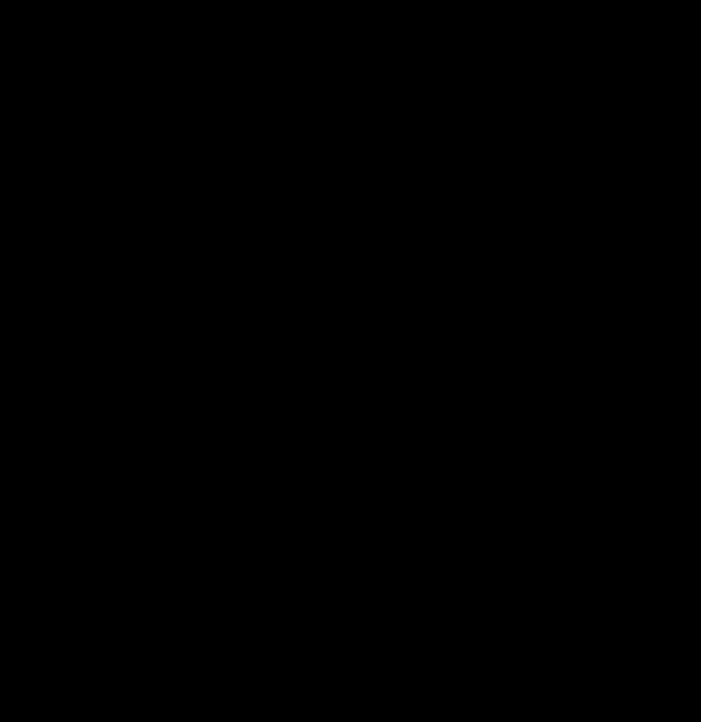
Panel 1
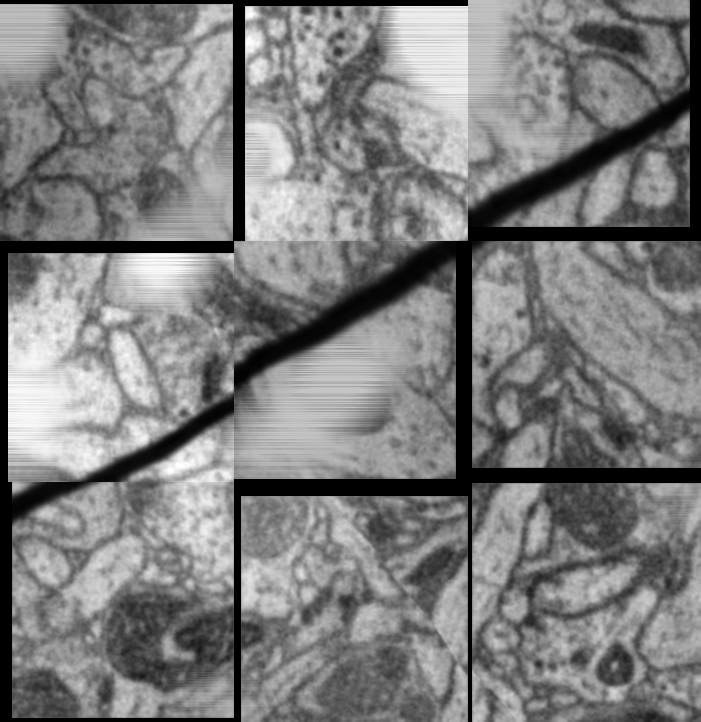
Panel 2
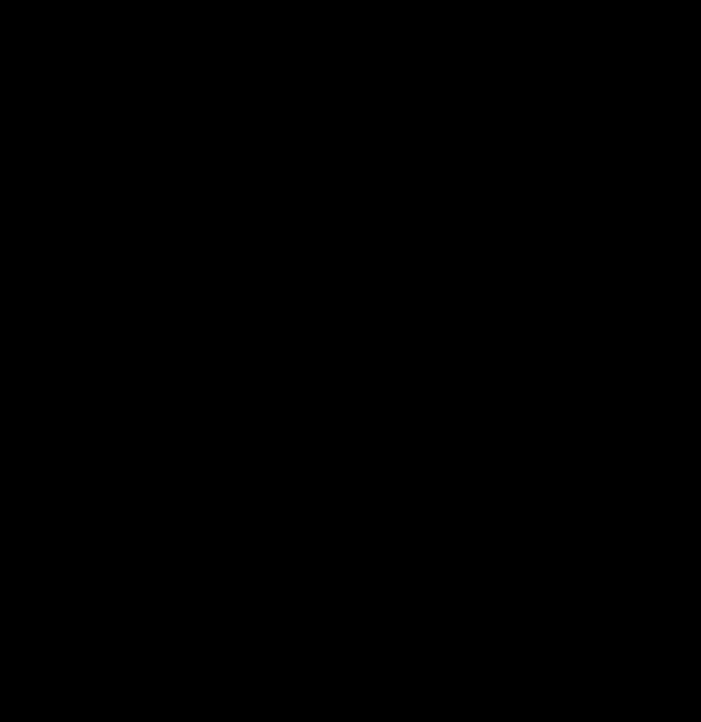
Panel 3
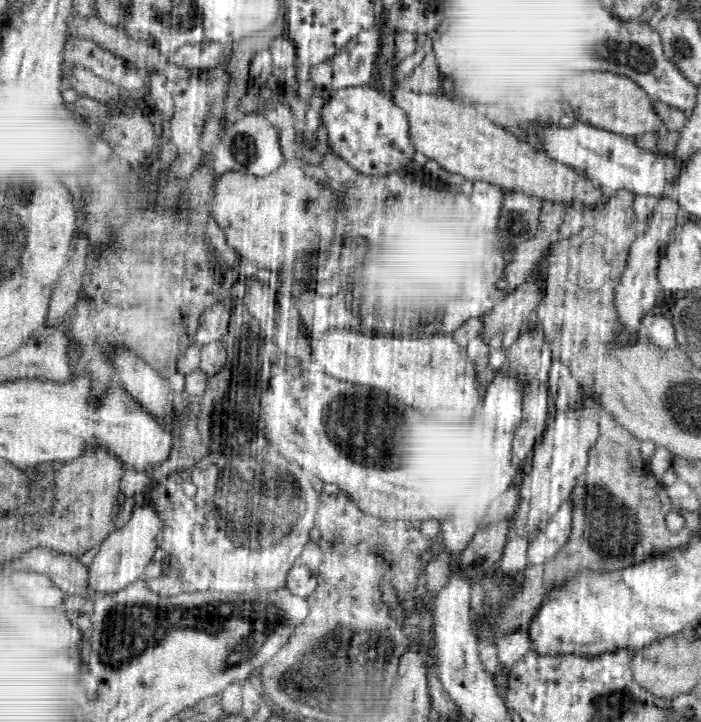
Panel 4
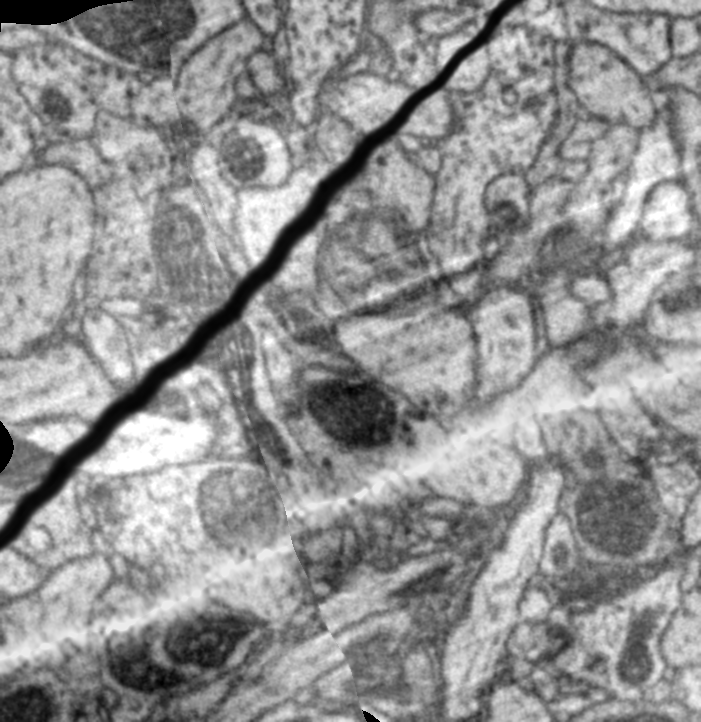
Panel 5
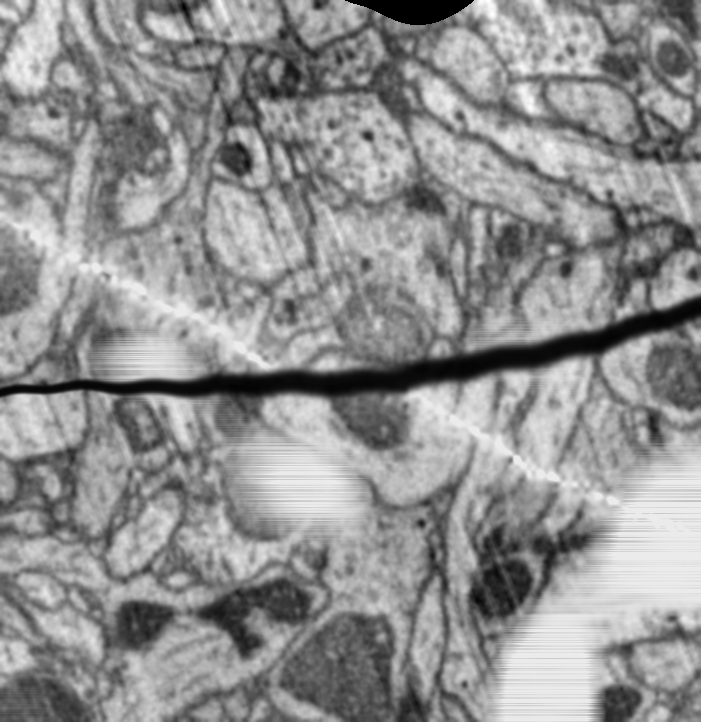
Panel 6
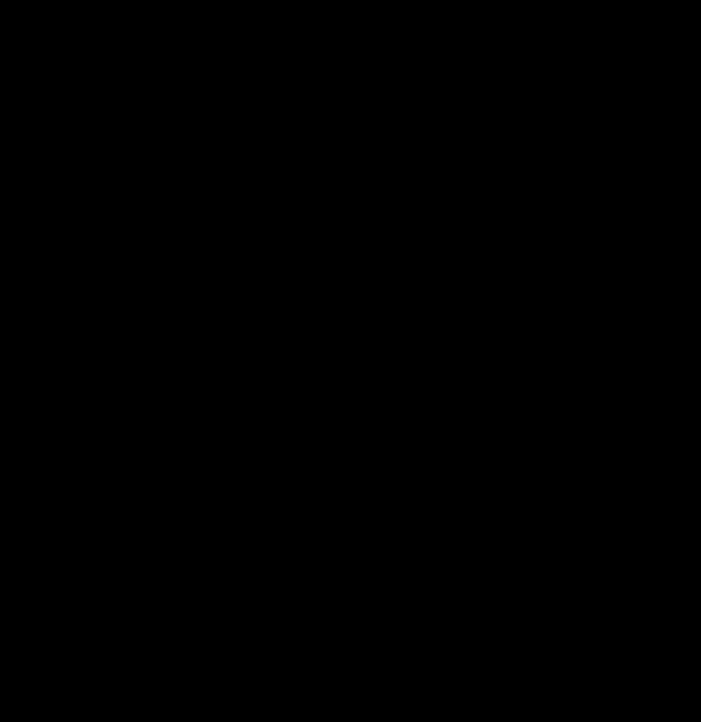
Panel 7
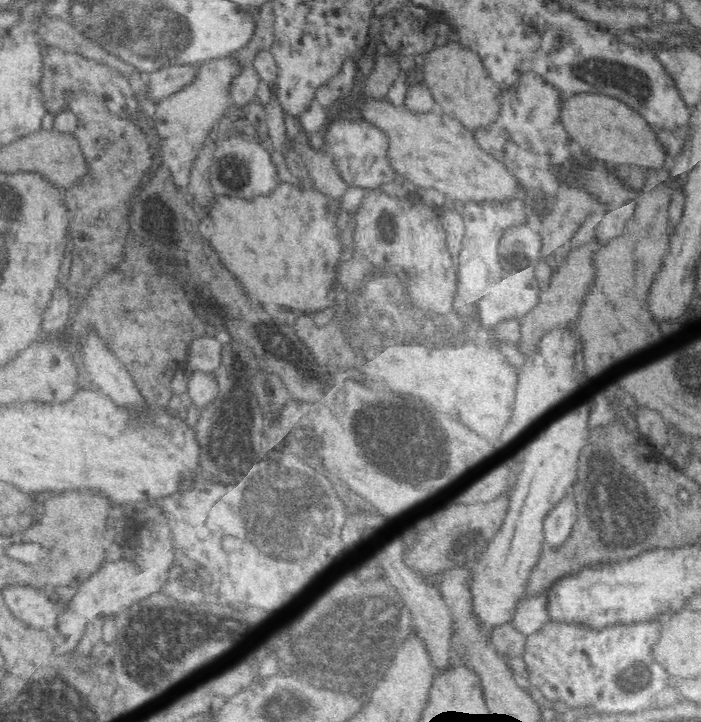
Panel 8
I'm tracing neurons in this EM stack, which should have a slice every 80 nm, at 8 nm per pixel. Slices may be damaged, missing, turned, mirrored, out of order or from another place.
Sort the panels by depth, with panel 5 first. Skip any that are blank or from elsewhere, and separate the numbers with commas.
5, 2, 8, 4, 6

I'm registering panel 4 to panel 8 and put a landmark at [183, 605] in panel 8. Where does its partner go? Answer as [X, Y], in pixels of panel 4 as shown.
[155, 597]

